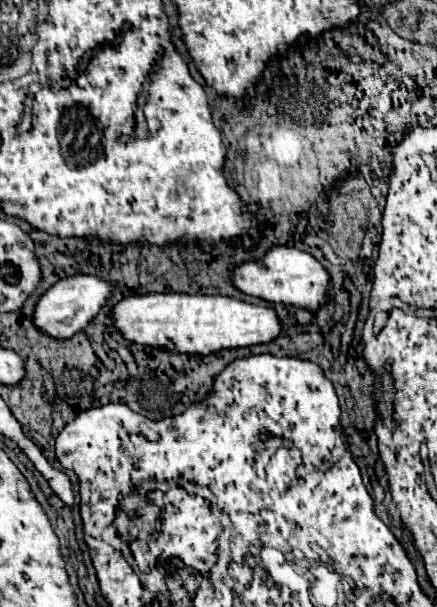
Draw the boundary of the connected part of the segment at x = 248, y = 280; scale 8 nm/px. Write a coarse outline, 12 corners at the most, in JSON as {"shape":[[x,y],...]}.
{"shape":[[272,247],[230,273],[252,297],[318,309],[326,269],[294,247]]}

